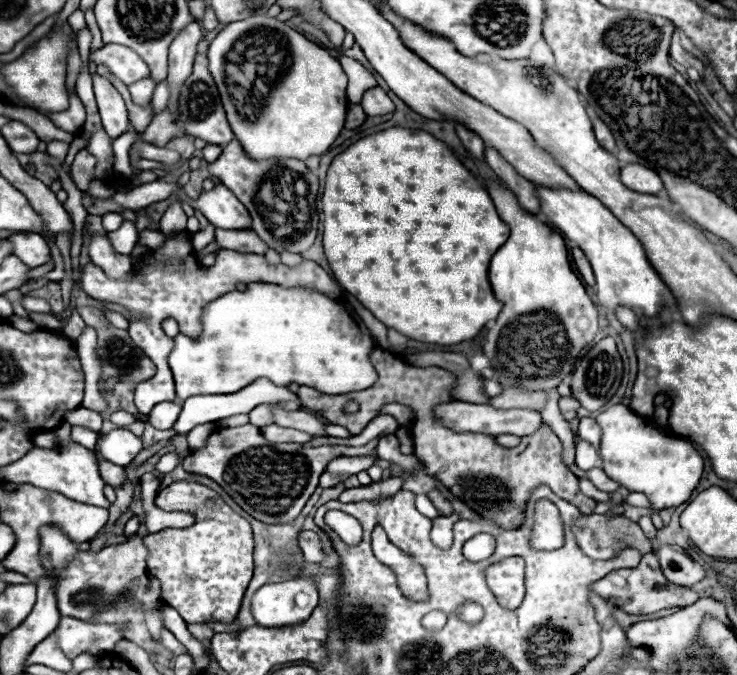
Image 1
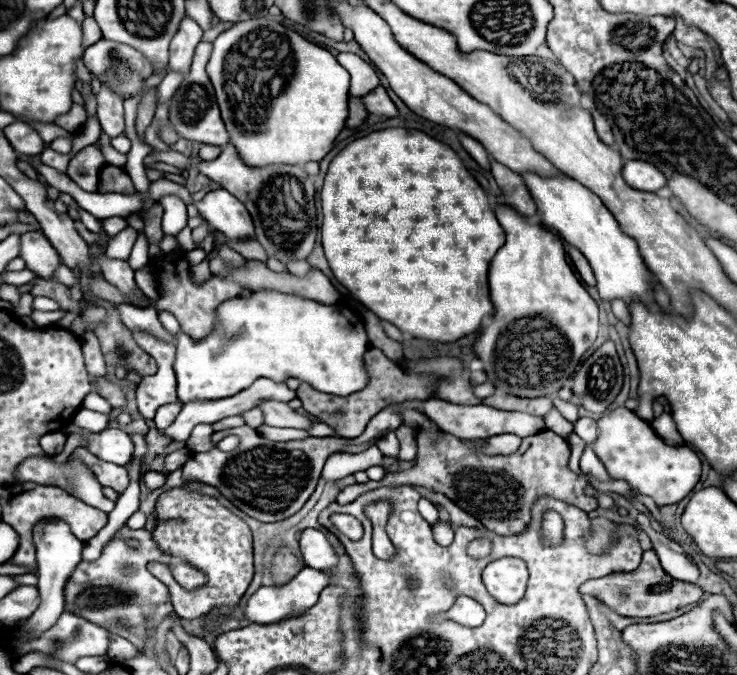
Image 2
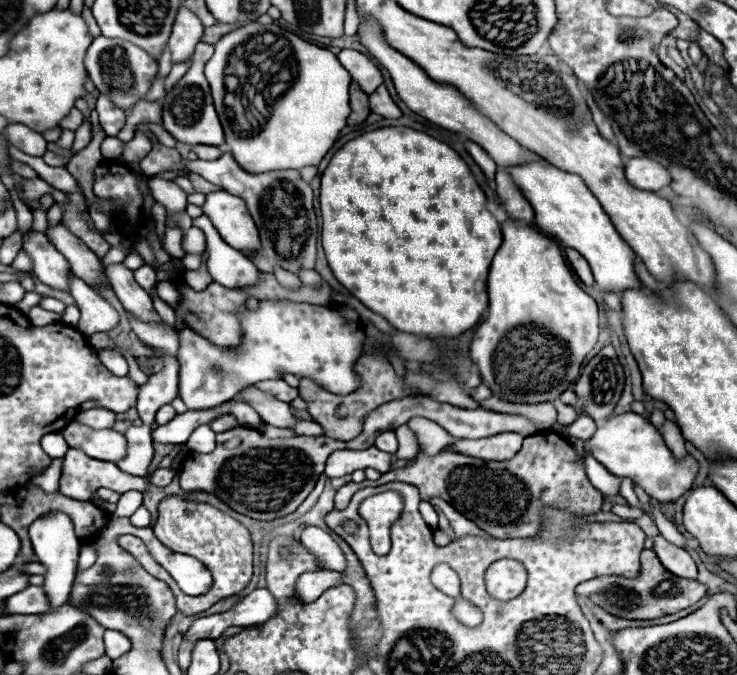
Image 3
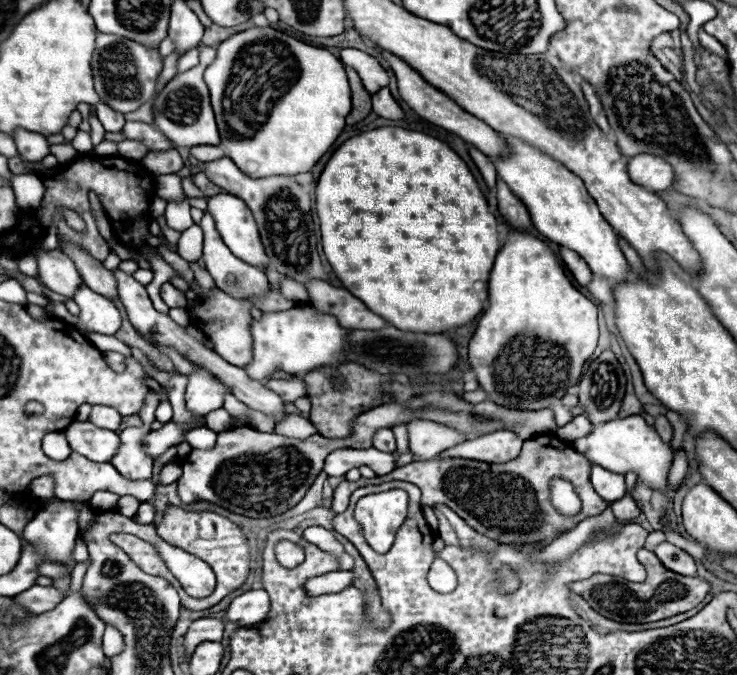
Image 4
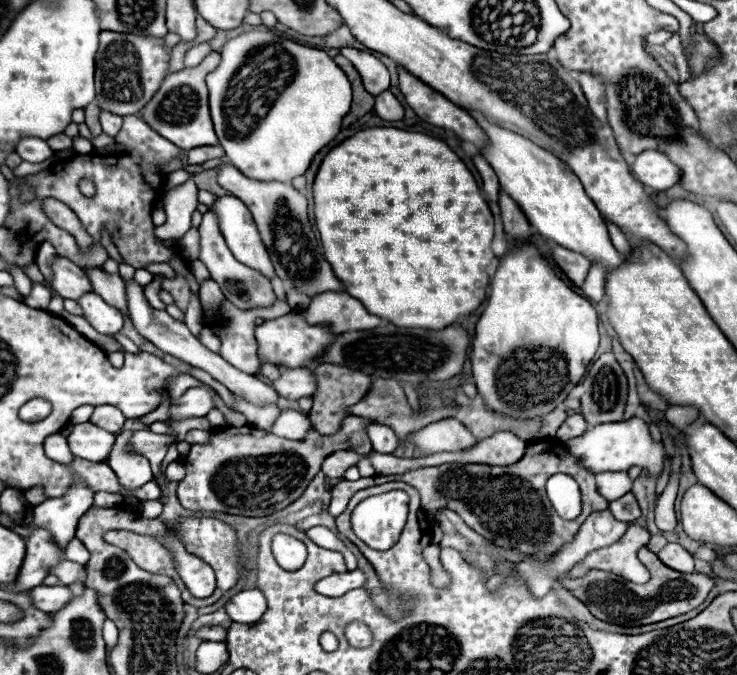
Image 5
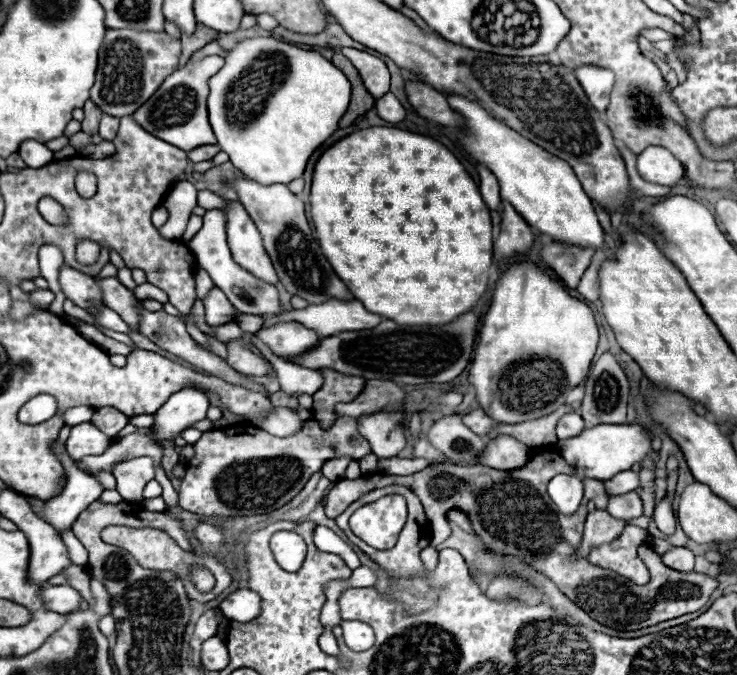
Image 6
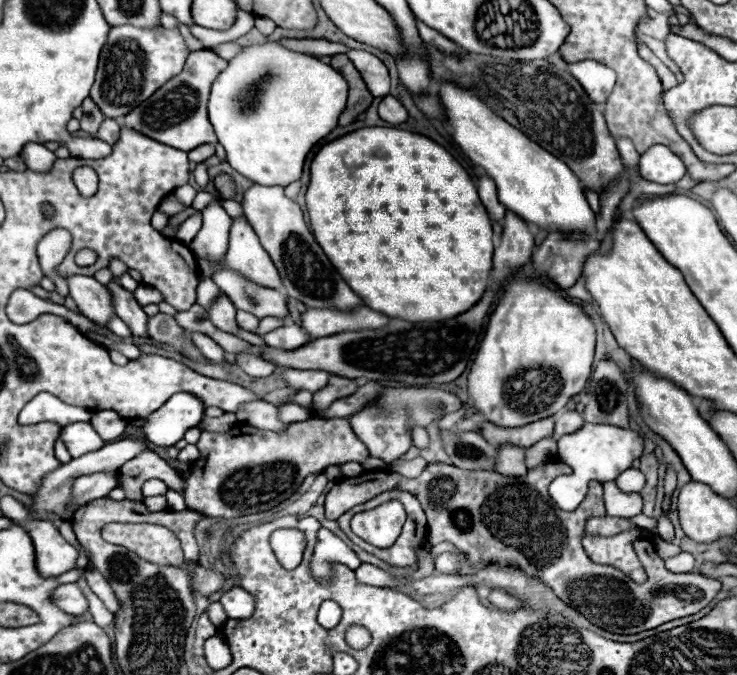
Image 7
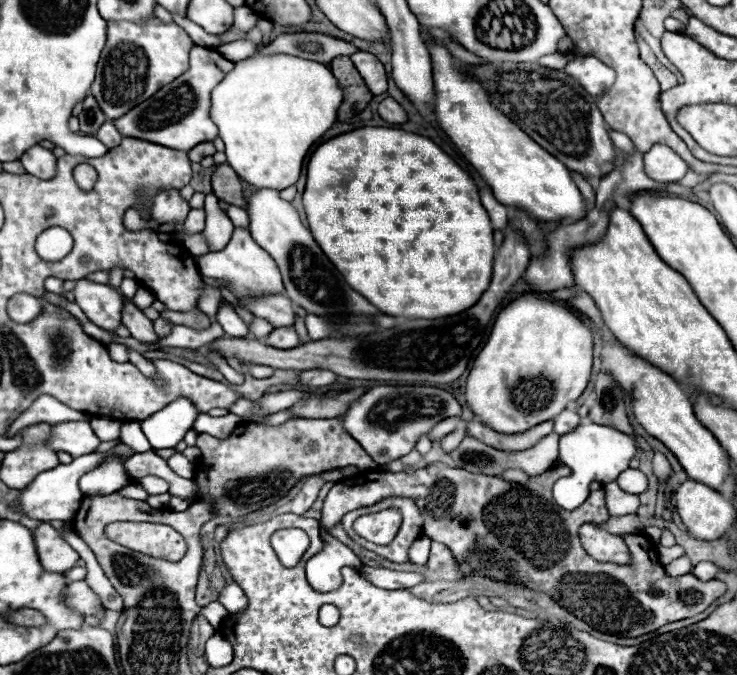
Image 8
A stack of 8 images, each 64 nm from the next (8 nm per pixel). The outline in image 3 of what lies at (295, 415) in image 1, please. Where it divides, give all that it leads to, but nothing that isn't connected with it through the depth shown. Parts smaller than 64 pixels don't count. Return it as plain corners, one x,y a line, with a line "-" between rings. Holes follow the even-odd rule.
254,384
246,386
244,390
240,390
236,398
244,398
244,402
250,404
260,414
260,418
264,422
268,422
270,426
286,428
286,426
292,426
296,422
296,418
290,414
290,404
280,402
272,394
264,394

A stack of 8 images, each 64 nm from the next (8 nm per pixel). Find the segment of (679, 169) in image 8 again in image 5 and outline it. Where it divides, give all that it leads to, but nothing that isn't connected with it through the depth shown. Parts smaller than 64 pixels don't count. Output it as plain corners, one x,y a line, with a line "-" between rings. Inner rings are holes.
644,150
632,164
634,176
652,190
668,190
680,182
680,170
664,152

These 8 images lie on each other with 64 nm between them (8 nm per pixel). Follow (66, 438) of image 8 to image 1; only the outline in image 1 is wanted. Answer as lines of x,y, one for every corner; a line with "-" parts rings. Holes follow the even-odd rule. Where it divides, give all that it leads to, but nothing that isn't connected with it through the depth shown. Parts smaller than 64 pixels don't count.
118,428
108,434
100,434
96,452
112,464
128,466
140,450
142,450
142,440
132,432

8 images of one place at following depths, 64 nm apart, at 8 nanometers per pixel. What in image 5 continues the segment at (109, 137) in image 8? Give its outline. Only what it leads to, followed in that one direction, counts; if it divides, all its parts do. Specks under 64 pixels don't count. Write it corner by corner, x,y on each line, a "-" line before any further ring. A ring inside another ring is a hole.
100,112
100,124
102,124
102,132
108,136
116,136
120,126
122,126
122,116
110,114
110,112

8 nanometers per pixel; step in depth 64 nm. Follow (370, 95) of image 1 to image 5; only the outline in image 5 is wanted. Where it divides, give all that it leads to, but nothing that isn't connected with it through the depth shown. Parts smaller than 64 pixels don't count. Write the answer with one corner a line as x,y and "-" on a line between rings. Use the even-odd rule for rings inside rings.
382,92
376,96
376,104
374,104
374,110
380,118
384,120
402,120
404,116
404,108
400,106
400,102
394,98
392,92

